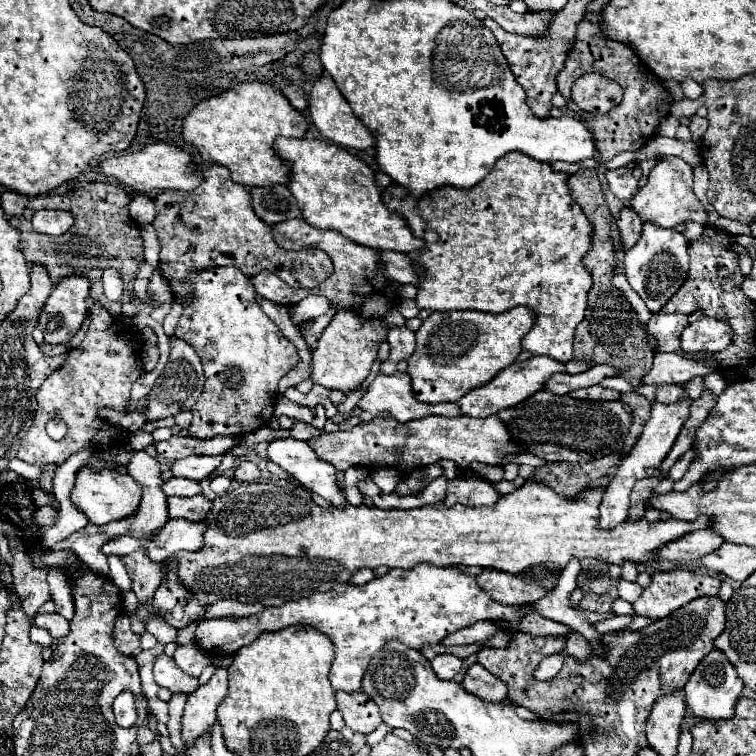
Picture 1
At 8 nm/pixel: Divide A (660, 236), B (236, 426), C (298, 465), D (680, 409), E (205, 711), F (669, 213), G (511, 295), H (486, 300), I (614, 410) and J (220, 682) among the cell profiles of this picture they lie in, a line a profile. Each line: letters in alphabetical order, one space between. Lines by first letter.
A
B
C
D
E J
F
G H
I

